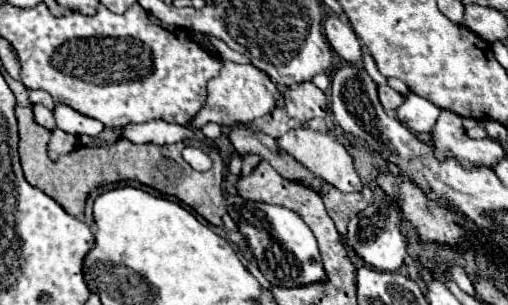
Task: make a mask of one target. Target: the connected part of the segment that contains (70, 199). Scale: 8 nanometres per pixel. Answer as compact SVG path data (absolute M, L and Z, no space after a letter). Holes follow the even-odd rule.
M16 105L16 117L18 117L18 129L20 129L20 161L24 177L30 185L44 191L48 197L52 197L66 213L78 217L84 213L84 201L86 195L96 189L102 183L114 183L114 181L136 181L146 187L152 187L160 191L162 195L176 197L190 205L196 213L200 213L208 223L222 227L222 215L226 215L226 199L222 191L222 179L224 179L224 163L218 151L214 151L210 145L194 139L178 141L172 145L156 145L156 143L144 143L136 145L126 139L116 141L114 145L106 147L78 147L58 159L58 163L52 163L48 157L48 143L52 137L52 131L46 127L40 127L34 123L32 107L20 107ZM186 145L200 145L208 151L214 165L210 171L194 171L182 157L182 149Z

